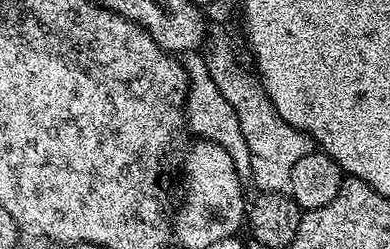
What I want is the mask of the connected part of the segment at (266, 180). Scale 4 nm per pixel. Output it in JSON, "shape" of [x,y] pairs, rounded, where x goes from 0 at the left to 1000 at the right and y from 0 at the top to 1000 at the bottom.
{"shape":[[[544,72],[531,84],[518,197],[528,281],[536,285],[538,313],[567,361],[579,406],[590,410],[608,446],[618,530],[631,554],[641,618],[644,735],[656,735],[654,751],[669,771],[738,779],[744,775],[744,699],[767,643],[785,635],[785,618],[803,606],[805,566],[797,546],[744,506],[744,490],[721,474],[713,442],[703,442],[703,410],[692,410],[664,317],[644,285],[636,293],[615,273],[615,249],[595,185],[595,153],[585,137],[585,108],[587,100],[572,80]]]}

